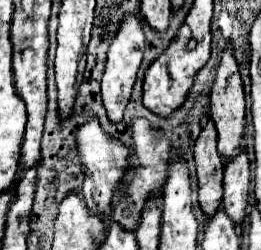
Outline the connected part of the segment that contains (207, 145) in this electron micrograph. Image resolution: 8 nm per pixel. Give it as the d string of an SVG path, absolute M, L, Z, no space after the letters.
M208 119L202 127L196 143L194 143L194 159L196 159L196 175L198 175L198 201L206 215L212 215L222 201L222 173L224 159L216 149L216 129Z

